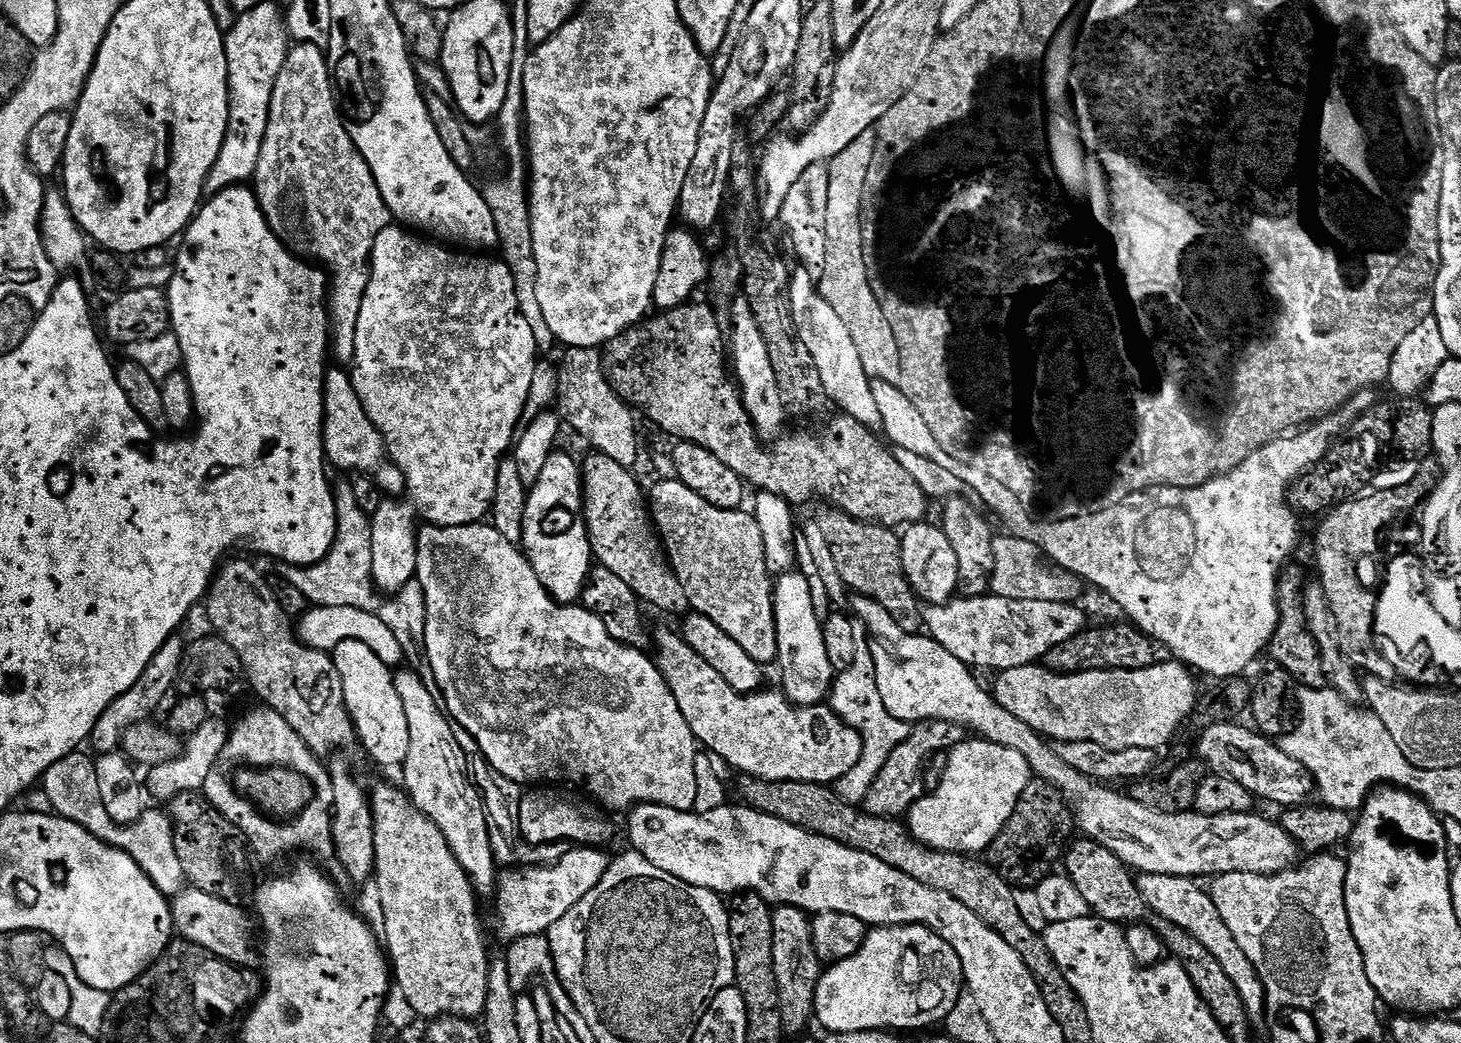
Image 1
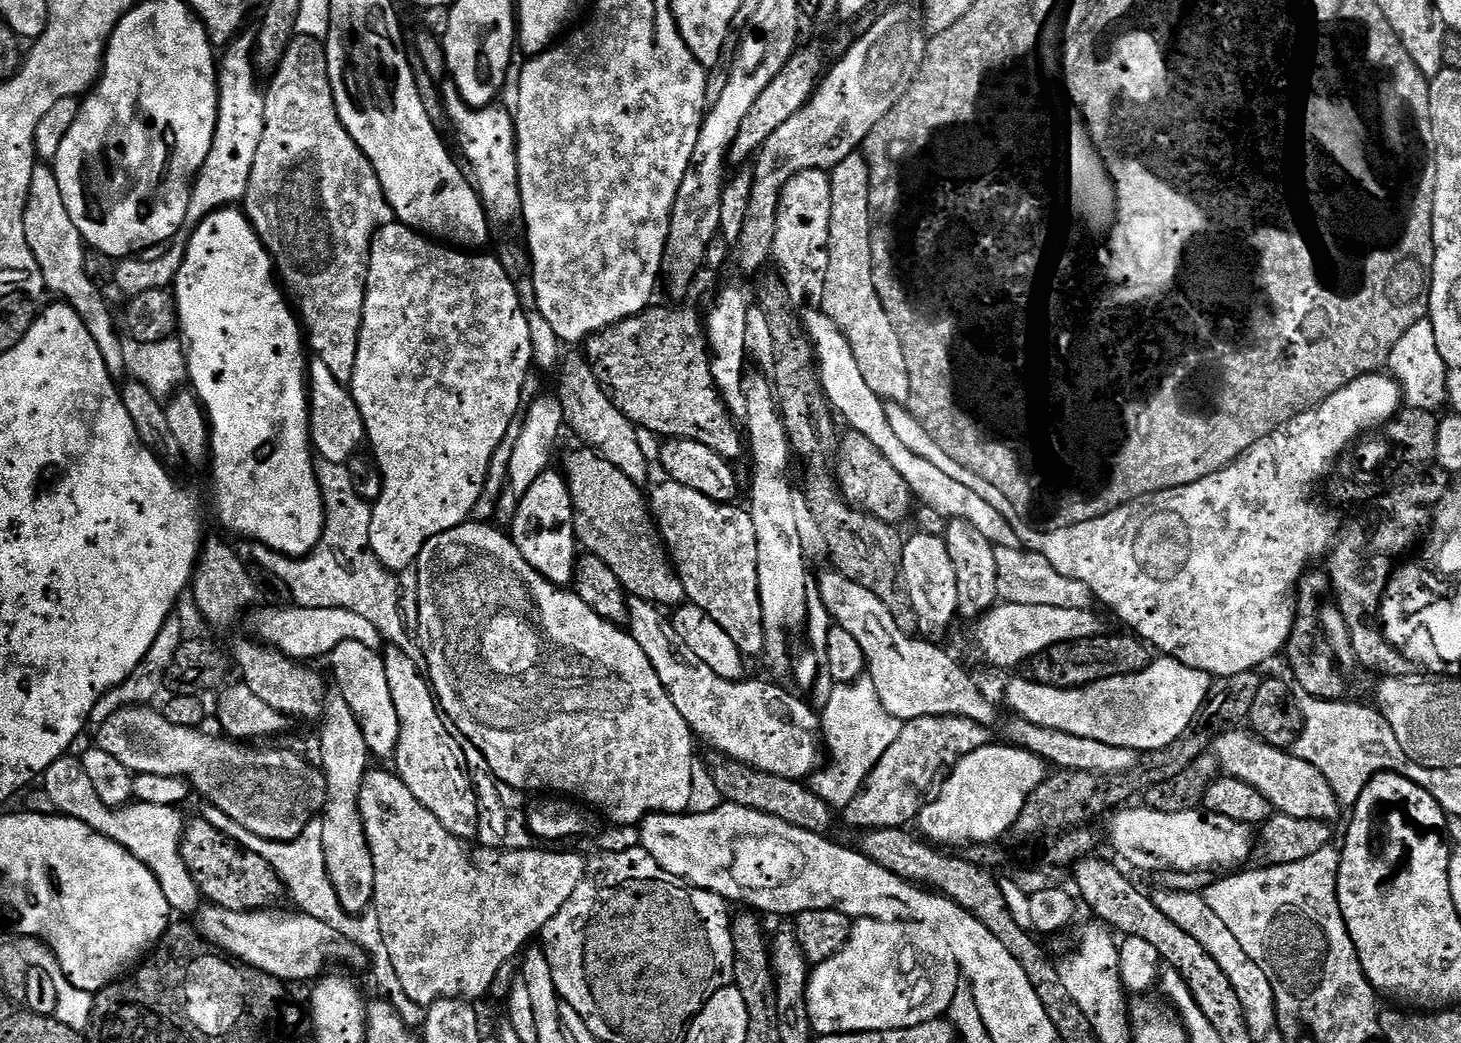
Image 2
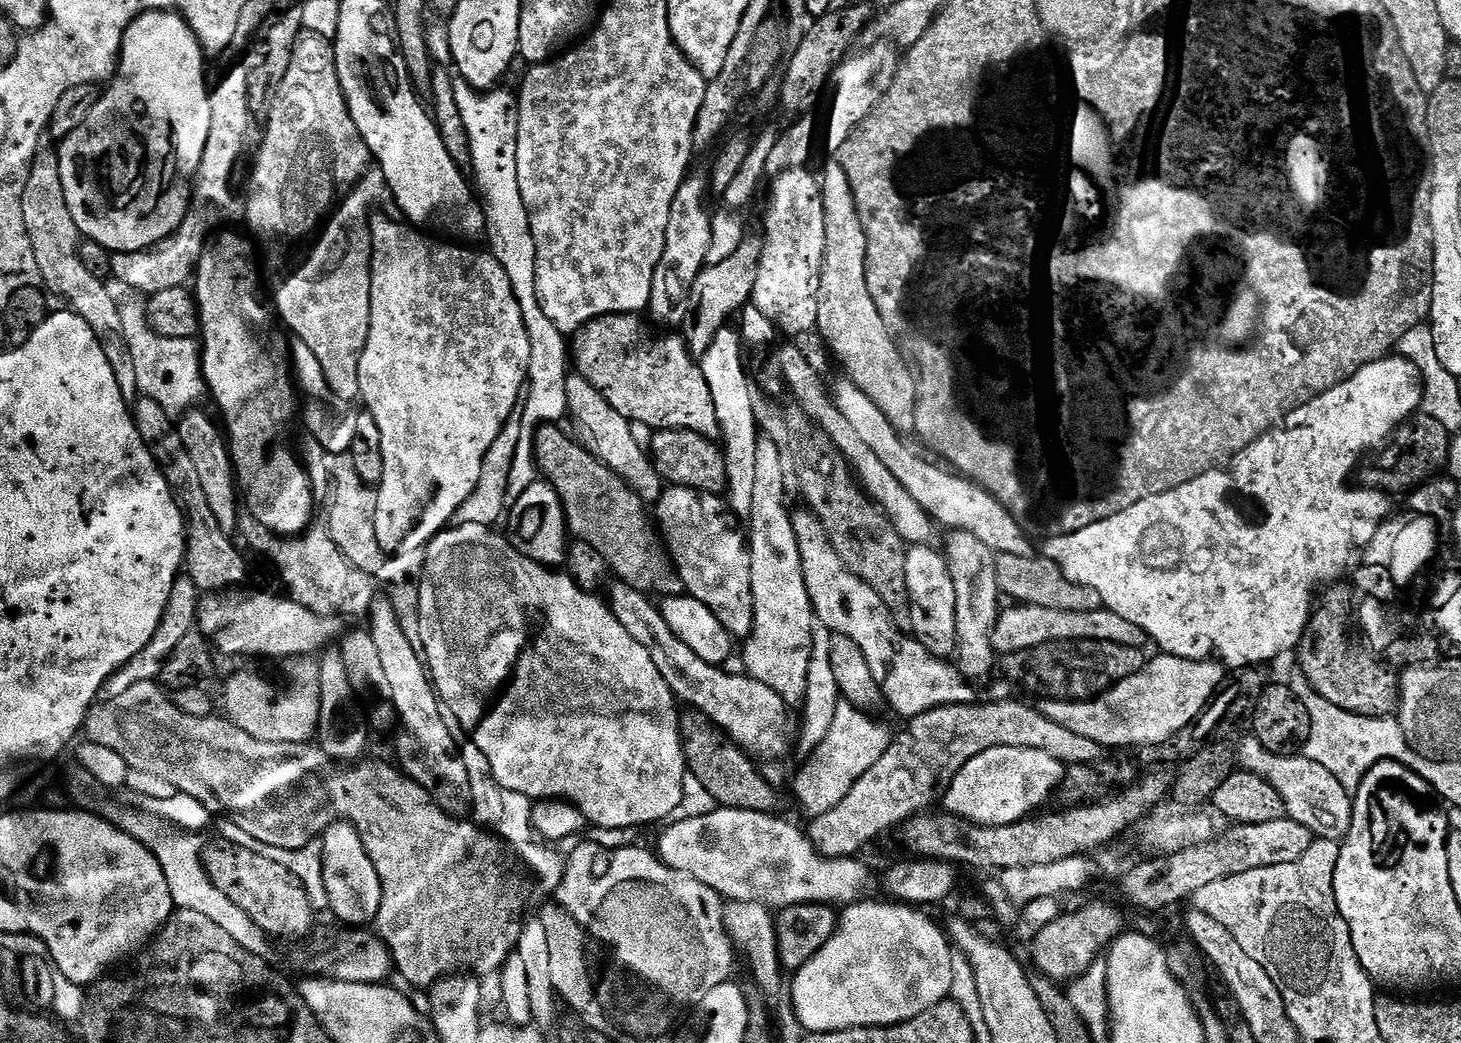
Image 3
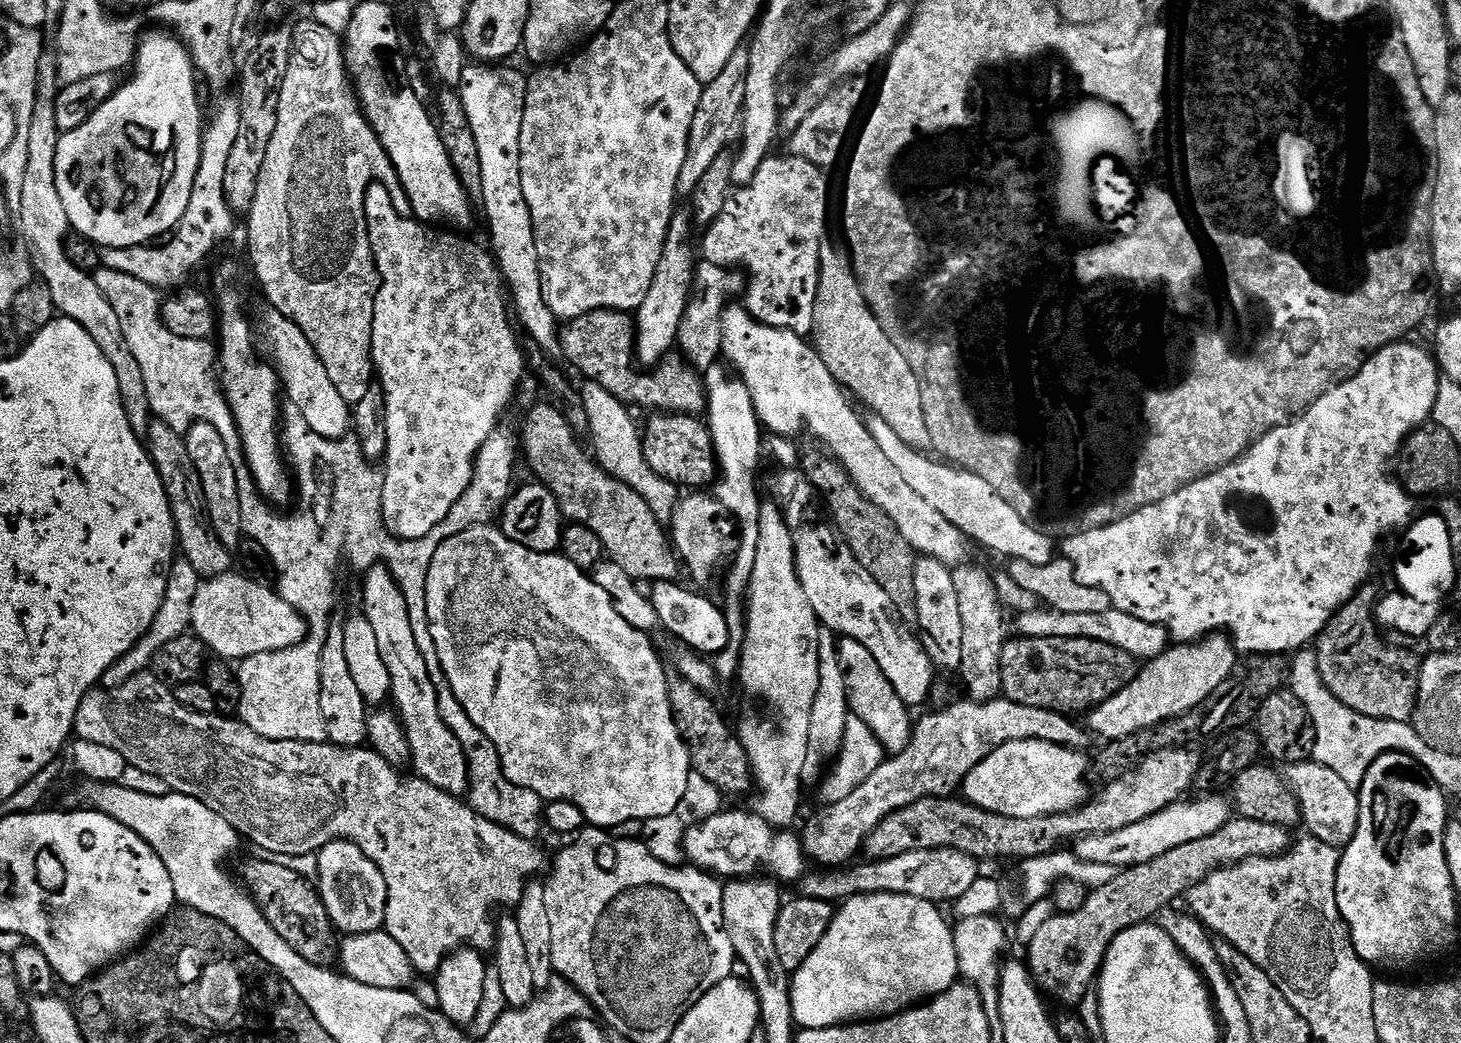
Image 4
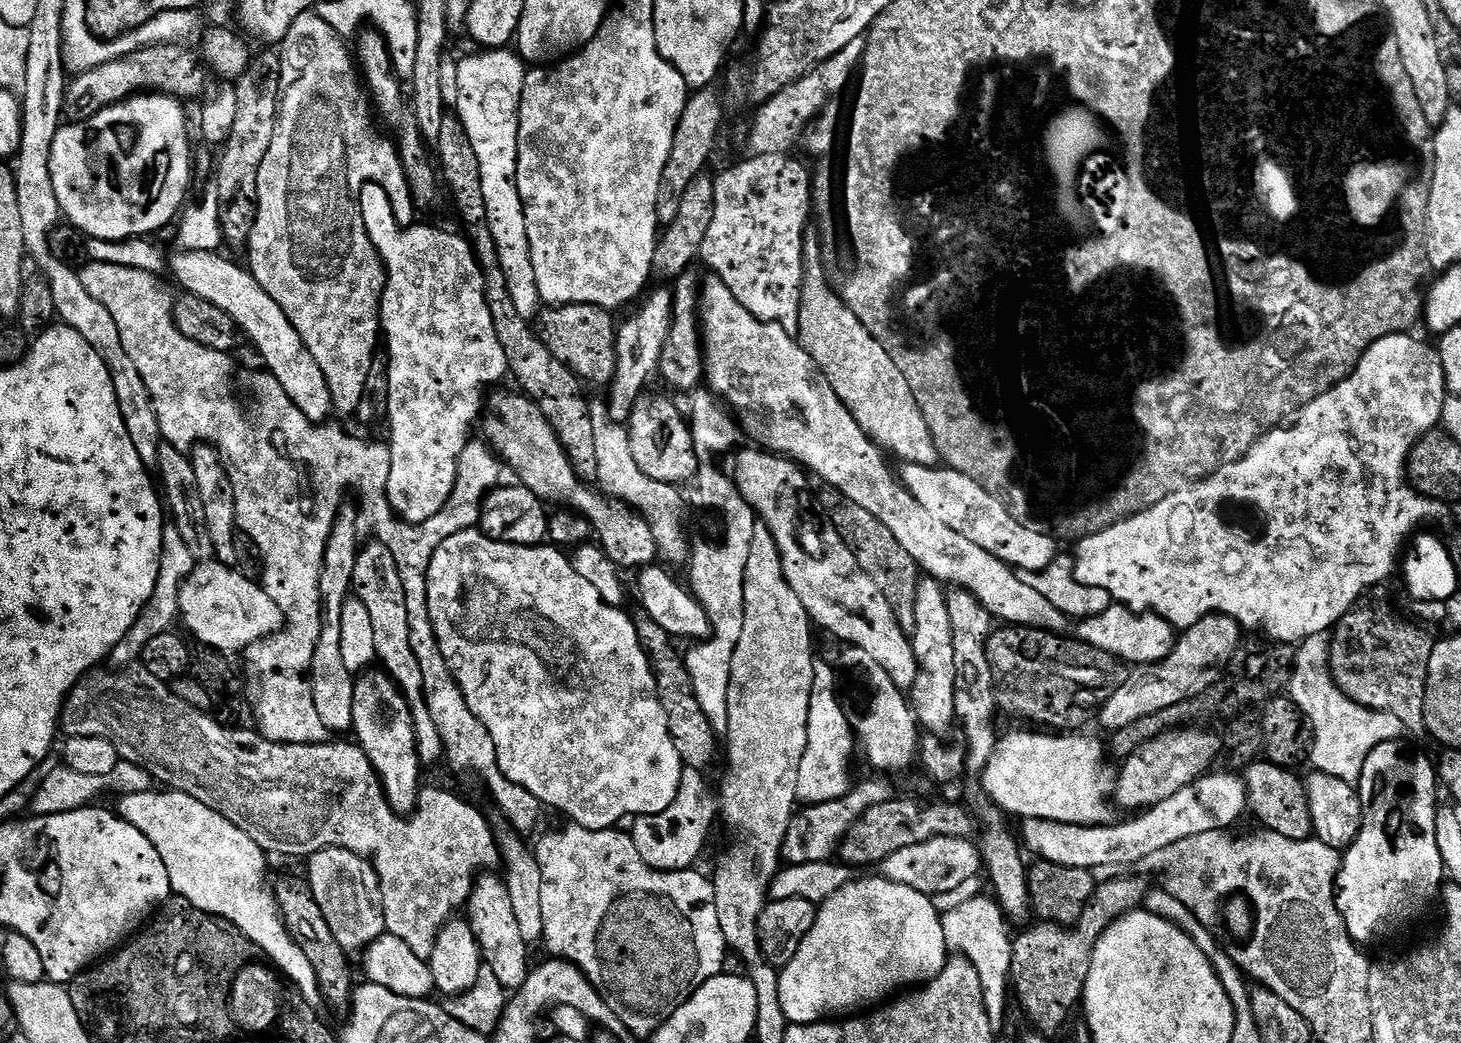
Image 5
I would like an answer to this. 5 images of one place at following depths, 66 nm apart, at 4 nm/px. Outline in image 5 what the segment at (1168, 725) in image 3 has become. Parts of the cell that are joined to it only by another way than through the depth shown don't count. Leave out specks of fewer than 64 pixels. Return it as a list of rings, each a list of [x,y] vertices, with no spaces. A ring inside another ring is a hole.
[[[1203,616],[1194,627],[1187,629],[1177,639],[1172,653],[1157,664],[1141,664],[1133,667],[1126,682],[1118,686],[1116,693],[1108,699],[1098,713],[1098,721],[1109,733],[1117,732],[1122,726],[1130,726],[1130,722],[1138,722],[1138,718],[1146,718],[1146,714],[1158,714],[1158,710],[1166,710],[1166,706],[1174,706],[1183,700],[1191,700],[1193,696],[1205,695],[1213,686],[1221,683],[1220,671],[1236,656],[1236,647],[1240,644],[1242,629],[1240,624],[1229,616]]]

